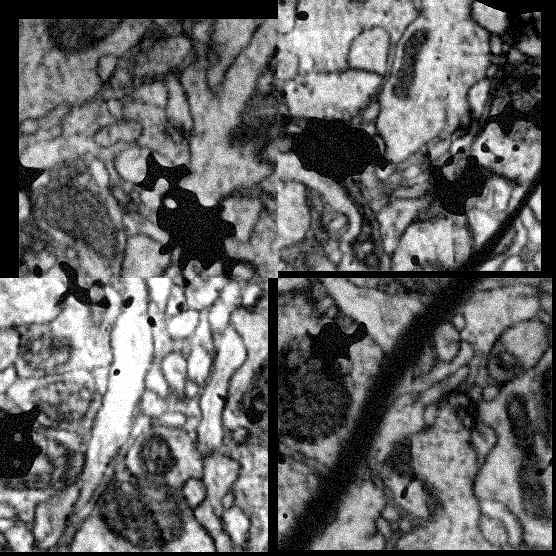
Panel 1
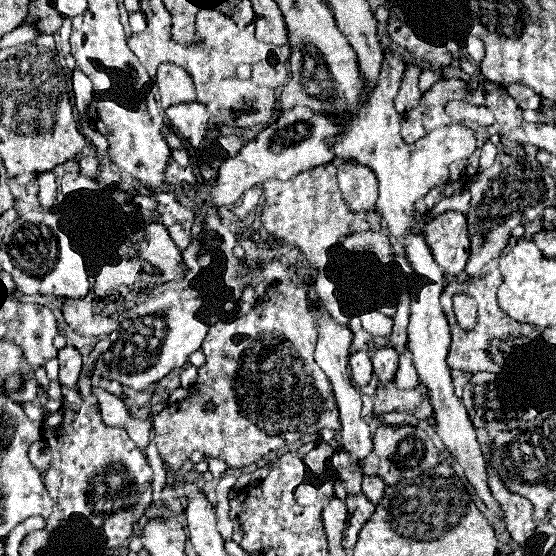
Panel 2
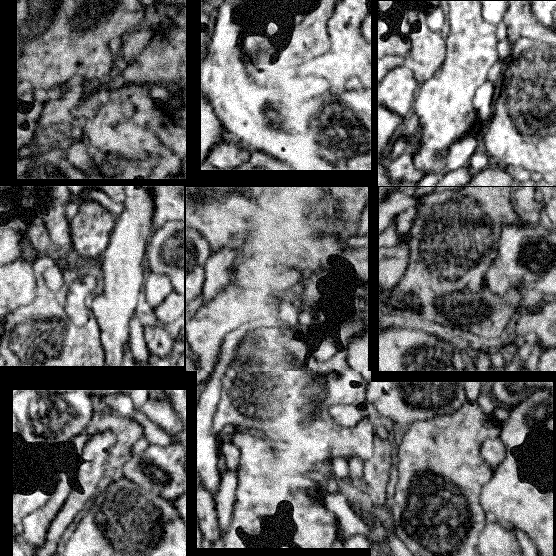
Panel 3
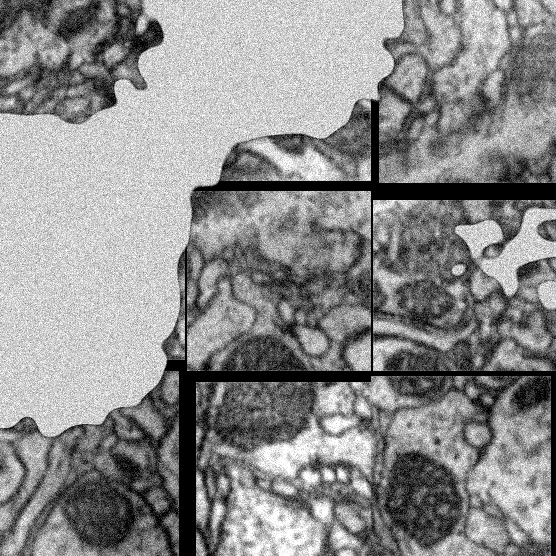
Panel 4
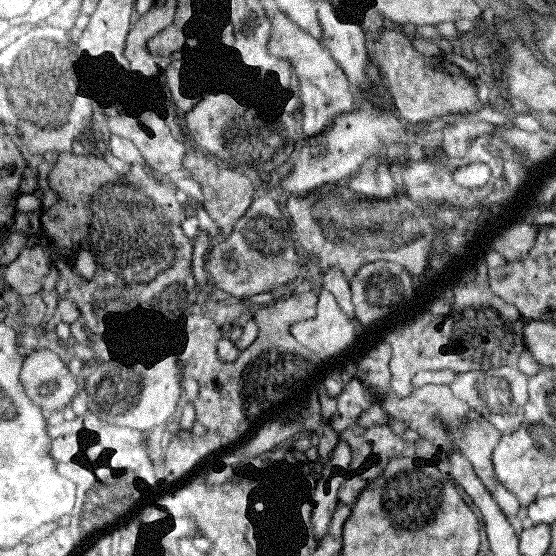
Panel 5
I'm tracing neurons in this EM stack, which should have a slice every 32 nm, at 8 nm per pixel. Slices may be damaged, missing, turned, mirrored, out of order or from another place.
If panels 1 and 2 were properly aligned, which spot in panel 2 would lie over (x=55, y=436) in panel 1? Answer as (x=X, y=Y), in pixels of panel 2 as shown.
(x=509, y=434)

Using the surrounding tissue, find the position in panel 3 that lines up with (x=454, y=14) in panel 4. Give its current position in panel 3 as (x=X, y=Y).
(x=442, y=28)

